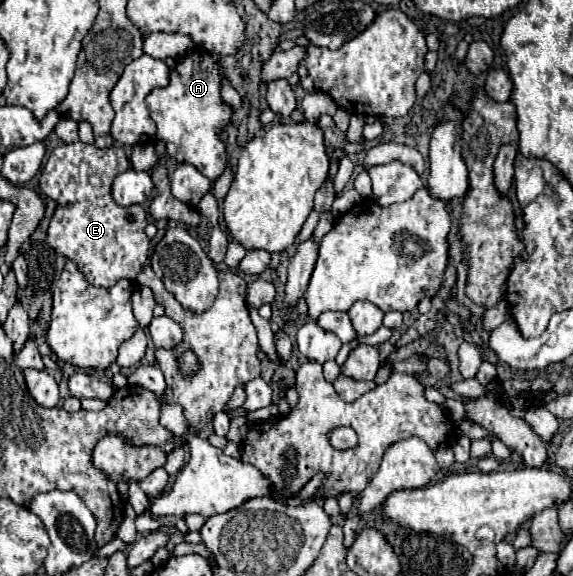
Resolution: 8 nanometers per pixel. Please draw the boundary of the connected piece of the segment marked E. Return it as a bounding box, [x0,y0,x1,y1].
[40,144,148,286]

